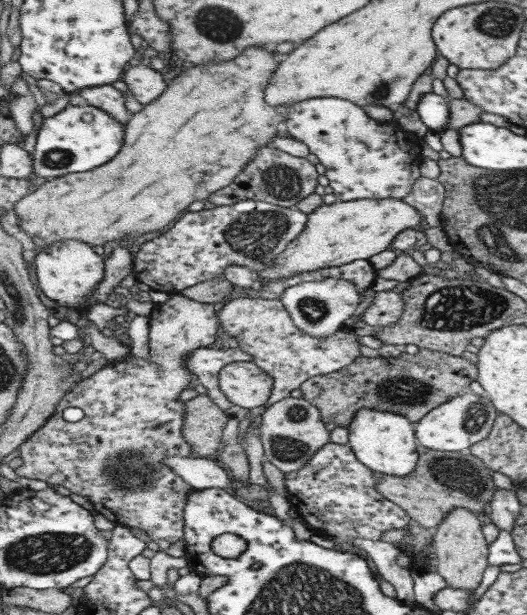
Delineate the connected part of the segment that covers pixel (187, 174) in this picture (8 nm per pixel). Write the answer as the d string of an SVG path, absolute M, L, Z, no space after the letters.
M248 47L229 60L193 64L184 71L179 70L176 75L167 76L165 90L140 111L130 115L125 124L121 152L102 165L102 169L70 173L44 181L16 204L21 226L32 239L30 246L40 252L54 241L64 239L80 239L88 245L104 245L108 241L118 241L124 235L128 235L124 238L134 239L174 222L186 207L202 203L214 191L228 186L254 158L258 148L270 146L270 140L278 131L276 125L285 120L278 107L268 107L262 99L262 91L276 65L278 61L274 61L272 51L264 47Z

